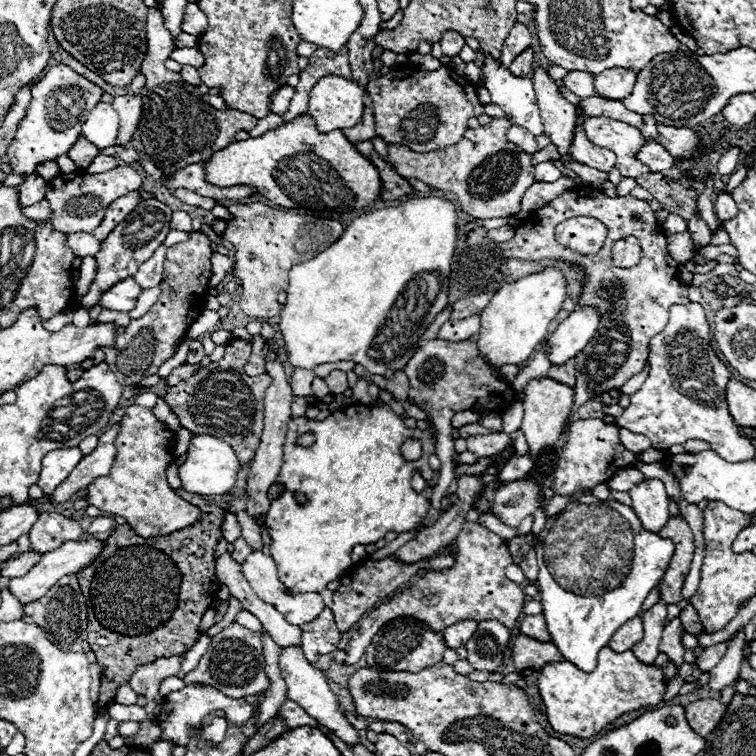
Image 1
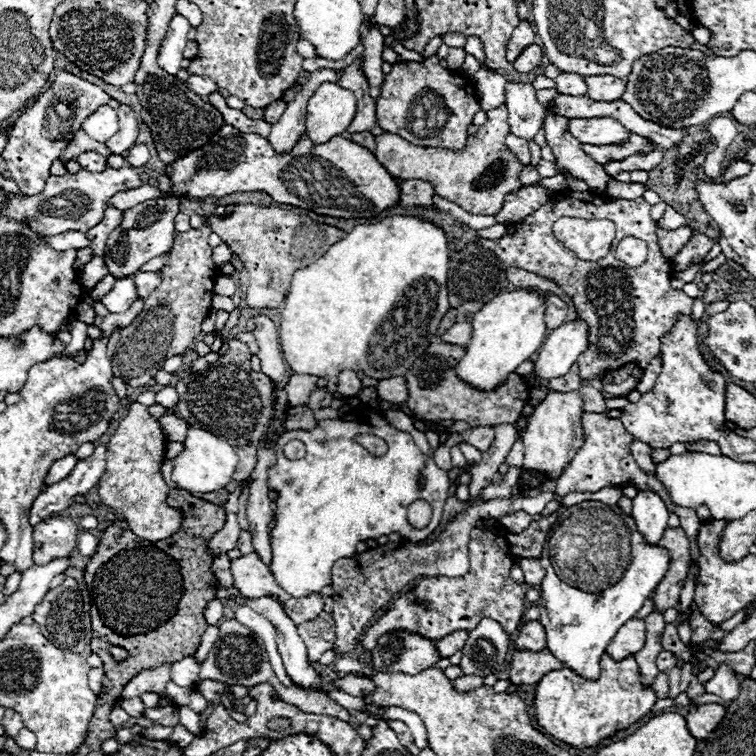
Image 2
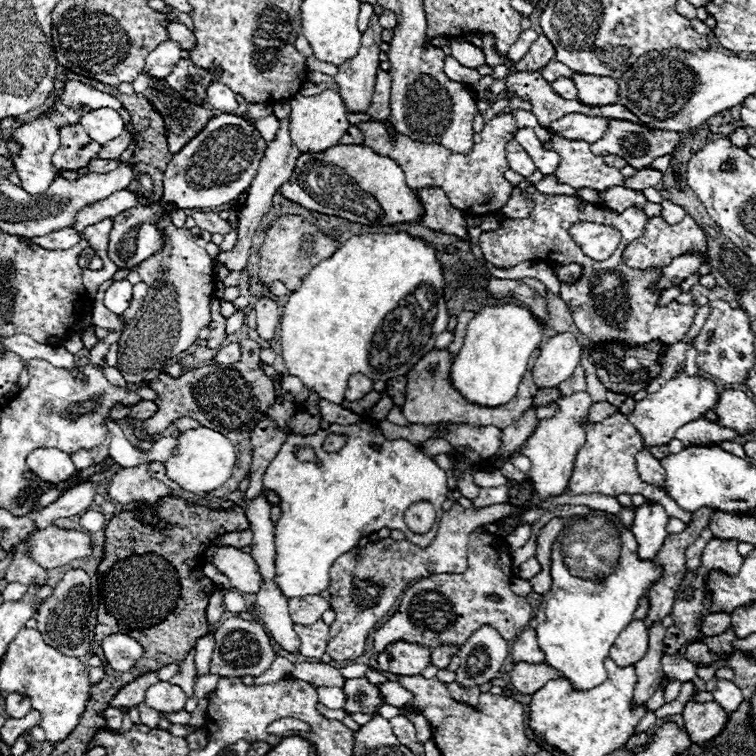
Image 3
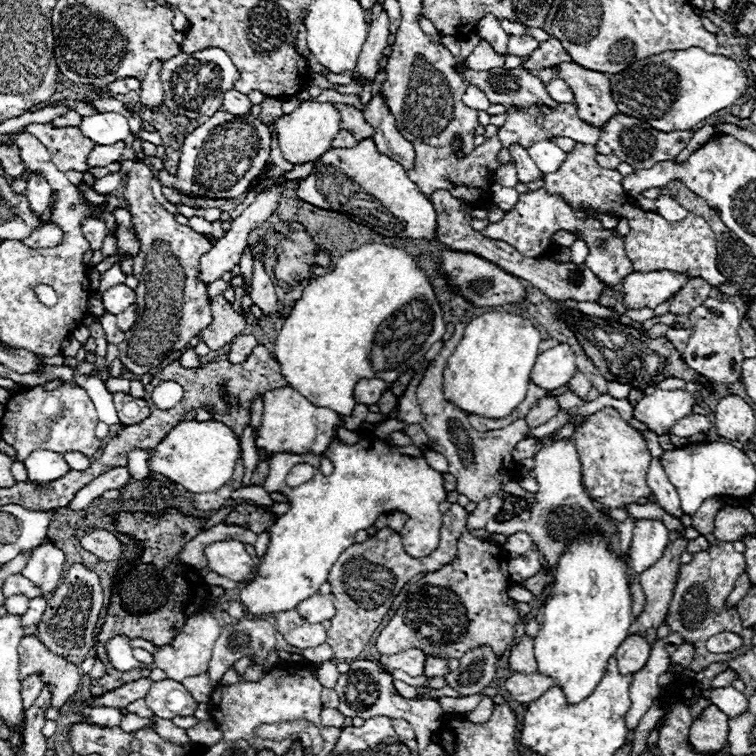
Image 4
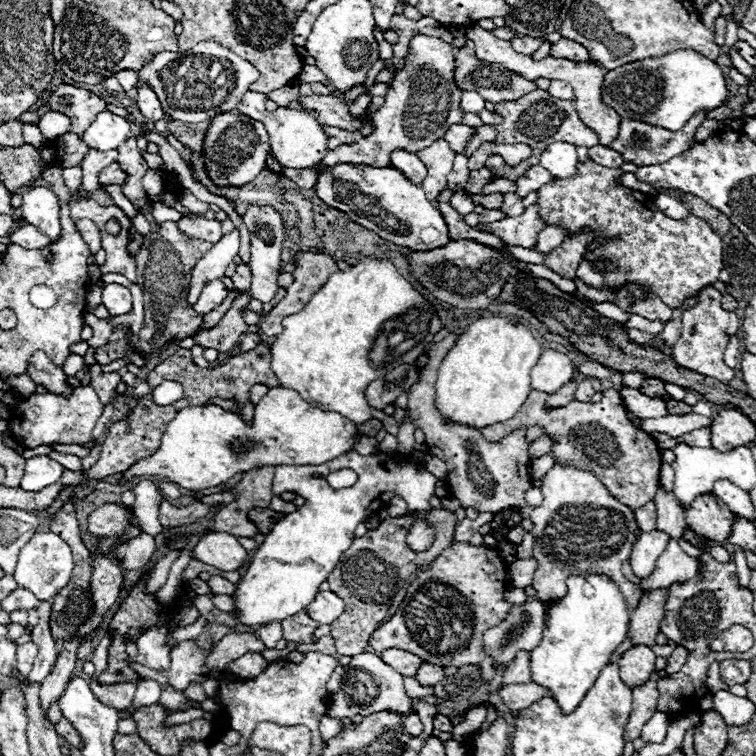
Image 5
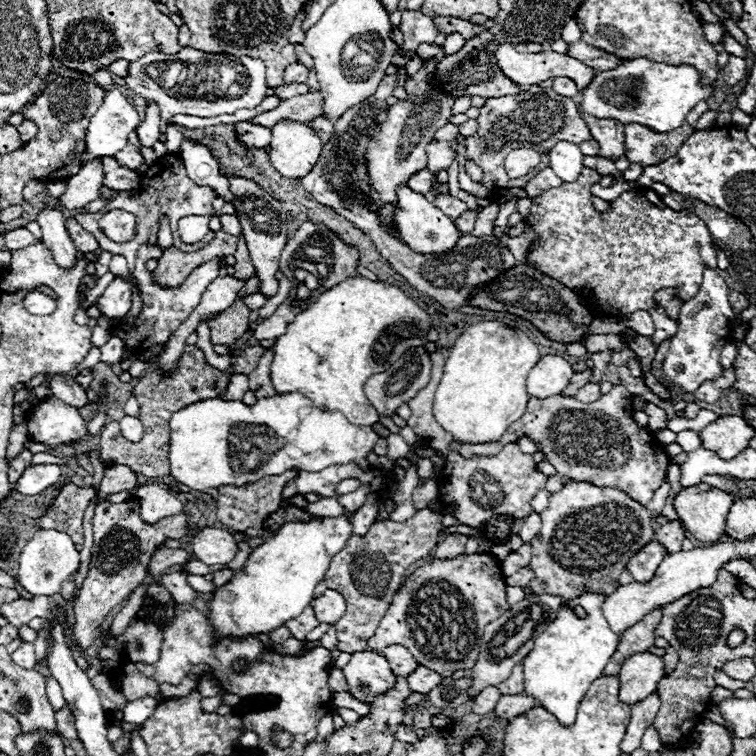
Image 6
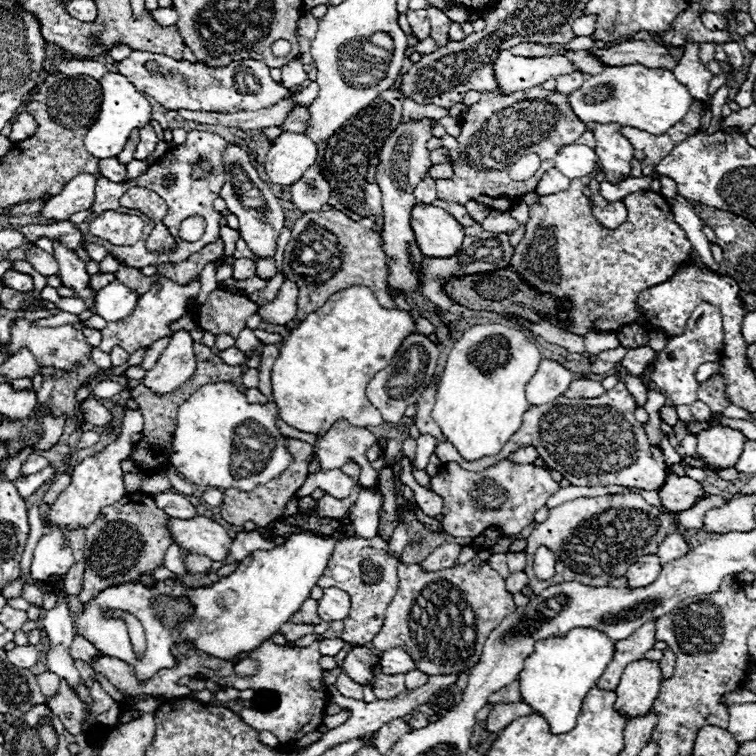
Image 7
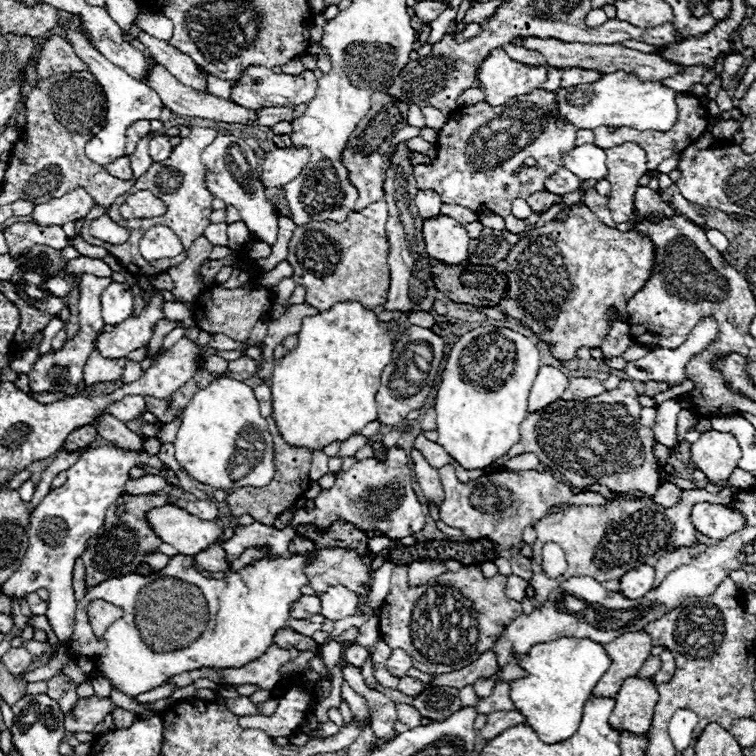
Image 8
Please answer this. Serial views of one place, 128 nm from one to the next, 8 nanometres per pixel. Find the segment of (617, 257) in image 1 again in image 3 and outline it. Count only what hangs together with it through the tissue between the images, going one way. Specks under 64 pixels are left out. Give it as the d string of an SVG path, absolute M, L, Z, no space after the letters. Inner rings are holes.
M688 214L682 222L678 222L674 226L666 224L658 216L658 218L648 220L648 228L646 228L642 238L630 242L624 248L622 260L630 268L642 268L644 270L650 266L666 266L666 264L670 264L670 260L674 260L676 256L682 256L682 252L690 252L690 250L698 250L698 252L706 254L706 238L704 238L704 232L698 228L698 224Z

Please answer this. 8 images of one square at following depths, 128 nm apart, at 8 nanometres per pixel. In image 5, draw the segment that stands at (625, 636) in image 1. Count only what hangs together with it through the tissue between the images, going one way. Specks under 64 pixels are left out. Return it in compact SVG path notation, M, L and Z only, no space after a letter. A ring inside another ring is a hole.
M634 646L618 658L620 678L630 688L644 684L648 676L654 672L654 662L656 662L656 654L648 646Z

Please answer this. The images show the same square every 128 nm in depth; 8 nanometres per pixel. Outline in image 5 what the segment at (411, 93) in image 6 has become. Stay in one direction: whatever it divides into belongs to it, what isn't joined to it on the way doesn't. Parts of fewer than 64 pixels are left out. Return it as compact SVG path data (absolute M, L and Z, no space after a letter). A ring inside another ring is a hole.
M416 34L410 40L408 56L404 66L394 72L394 80L388 84L384 104L374 112L374 134L368 138L358 136L352 146L338 146L328 150L326 156L318 162L316 168L330 168L338 162L350 164L370 164L374 168L382 168L390 164L390 154L394 148L406 148L410 152L418 152L430 146L434 140L442 138L452 124L462 124L466 112L460 108L462 90L454 84L454 48L440 38Z

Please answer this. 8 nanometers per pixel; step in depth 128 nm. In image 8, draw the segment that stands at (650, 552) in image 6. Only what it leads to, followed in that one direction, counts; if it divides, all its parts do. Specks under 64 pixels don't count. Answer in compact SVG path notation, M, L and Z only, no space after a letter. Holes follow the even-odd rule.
M642 564L620 578L620 592L628 598L642 598L654 586L654 566Z

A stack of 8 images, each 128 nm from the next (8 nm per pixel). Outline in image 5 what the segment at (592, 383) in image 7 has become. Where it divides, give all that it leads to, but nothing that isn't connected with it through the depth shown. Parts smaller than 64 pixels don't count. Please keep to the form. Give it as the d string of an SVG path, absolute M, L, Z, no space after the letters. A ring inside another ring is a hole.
M586 378L586 380L582 380L582 382L578 382L576 394L574 394L574 398L576 398L576 400L580 400L580 402L588 402L592 394L594 394L594 388L592 388L592 382L590 382L588 378Z

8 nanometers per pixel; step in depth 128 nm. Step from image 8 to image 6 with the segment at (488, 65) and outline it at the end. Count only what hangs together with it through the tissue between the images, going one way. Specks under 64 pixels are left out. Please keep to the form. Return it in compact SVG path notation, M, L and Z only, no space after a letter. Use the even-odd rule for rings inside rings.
M504 42L504 44L498 44L496 52L494 52L494 58L500 66L500 70L510 76L510 80L518 86L534 86L534 84L540 84L542 80L546 78L558 78L558 76L566 76L570 80L574 80L578 84L578 92L582 92L586 88L586 84L590 84L590 80L594 78L594 70L566 54L558 54L558 52L538 52L538 54L520 54L518 50L514 50L512 44Z

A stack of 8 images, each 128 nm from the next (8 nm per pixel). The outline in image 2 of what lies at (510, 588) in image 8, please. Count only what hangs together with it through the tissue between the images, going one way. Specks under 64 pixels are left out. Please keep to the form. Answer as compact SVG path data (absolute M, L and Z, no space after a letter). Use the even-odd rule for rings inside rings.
M524 558L524 560L520 560L518 566L520 566L522 572L524 572L526 584L538 586L538 584L542 582L542 578L544 578L544 568L540 566L538 558Z

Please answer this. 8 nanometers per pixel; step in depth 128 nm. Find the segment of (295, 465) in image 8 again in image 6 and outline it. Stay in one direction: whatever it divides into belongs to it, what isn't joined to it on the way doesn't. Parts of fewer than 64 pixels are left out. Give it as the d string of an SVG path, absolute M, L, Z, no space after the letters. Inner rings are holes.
M288 470L284 474L278 474L278 476L266 476L258 482L252 482L252 484L244 484L244 486L220 486L218 488L218 498L216 498L216 514L218 514L218 520L234 530L234 532L246 532L248 528L262 528L262 522L268 514L276 512L280 508L280 492L282 492L282 486L294 478L298 474L298 470Z

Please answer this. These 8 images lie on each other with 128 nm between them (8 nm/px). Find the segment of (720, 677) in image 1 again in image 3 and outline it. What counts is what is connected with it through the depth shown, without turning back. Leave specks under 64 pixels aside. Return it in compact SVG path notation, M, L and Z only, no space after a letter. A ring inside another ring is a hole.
M722 678L716 682L716 688L712 690L712 694L714 694L714 702L720 704L728 714L734 712L744 700L740 688L732 680L722 680Z

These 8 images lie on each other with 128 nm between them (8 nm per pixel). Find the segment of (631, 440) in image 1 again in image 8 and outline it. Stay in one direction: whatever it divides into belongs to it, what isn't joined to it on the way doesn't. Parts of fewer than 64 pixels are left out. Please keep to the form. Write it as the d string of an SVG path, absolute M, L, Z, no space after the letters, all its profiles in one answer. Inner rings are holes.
M674 548L674 550L666 552L666 556L662 556L662 560L658 560L658 564L654 566L654 570L656 570L654 584L658 586L666 578L666 574L670 574L680 564L690 564L690 548Z

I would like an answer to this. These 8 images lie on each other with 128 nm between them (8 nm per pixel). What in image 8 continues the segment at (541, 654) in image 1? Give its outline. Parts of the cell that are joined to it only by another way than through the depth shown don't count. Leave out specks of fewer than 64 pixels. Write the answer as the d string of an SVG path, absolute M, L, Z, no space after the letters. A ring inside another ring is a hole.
M514 710L514 712L492 712L488 716L486 726L480 730L480 736L486 738L486 740L492 740L502 730L506 730L510 726L516 726L516 724L522 724L522 722L526 722L526 716L522 712L518 712L518 710Z

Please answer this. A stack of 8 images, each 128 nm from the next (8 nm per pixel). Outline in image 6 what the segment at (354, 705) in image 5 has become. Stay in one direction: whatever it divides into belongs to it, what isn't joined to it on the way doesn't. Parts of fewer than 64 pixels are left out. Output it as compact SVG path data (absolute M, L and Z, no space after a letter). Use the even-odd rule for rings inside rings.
M354 652L344 668L348 692L366 704L372 704L376 696L386 694L396 684L396 676L388 660L376 652Z

